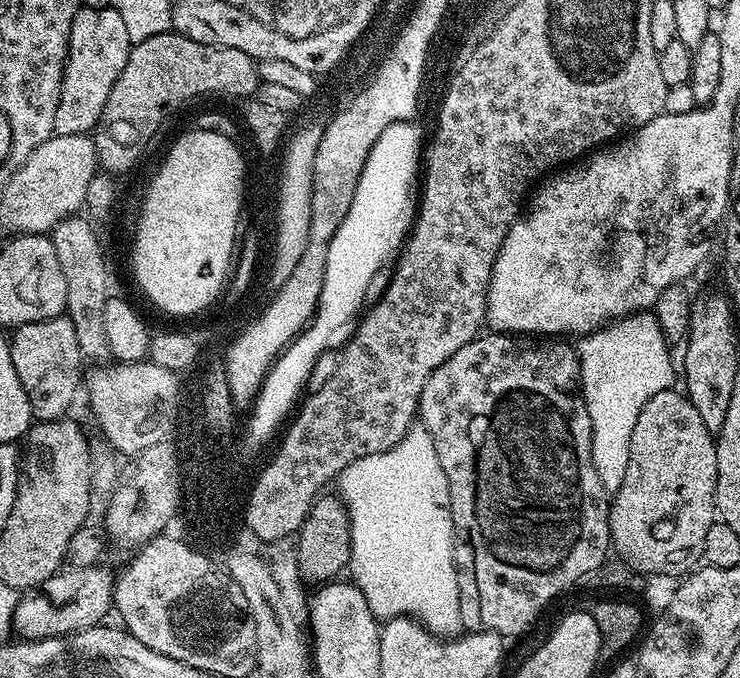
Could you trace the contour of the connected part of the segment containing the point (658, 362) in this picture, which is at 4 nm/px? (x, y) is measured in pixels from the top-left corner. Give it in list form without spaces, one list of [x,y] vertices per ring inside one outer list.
[[[651,311],[633,312],[631,316],[622,316],[619,320],[613,320],[585,335],[581,344],[578,344],[578,355],[580,358],[580,379],[582,385],[582,395],[584,397],[584,405],[590,414],[590,422],[592,423],[592,465],[598,470],[598,478],[602,482],[604,491],[609,494],[615,494],[618,486],[622,486],[622,478],[626,478],[626,466],[630,462],[630,434],[634,434],[634,422],[638,422],[638,414],[642,414],[642,406],[646,406],[646,402],[650,402],[650,398],[654,398],[654,394],[658,394],[662,390],[672,388],[672,356],[668,353],[670,341],[662,334],[662,330],[658,326],[655,315]]]

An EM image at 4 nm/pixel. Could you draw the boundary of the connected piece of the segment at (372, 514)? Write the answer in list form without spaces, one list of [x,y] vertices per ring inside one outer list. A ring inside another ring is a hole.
[[[413,426],[390,450],[375,452],[363,456],[361,460],[354,461],[338,477],[338,495],[348,507],[348,521],[352,531],[352,562],[350,565],[351,583],[362,590],[370,610],[378,618],[391,618],[393,616],[411,616],[420,621],[429,632],[441,638],[455,638],[461,635],[460,622],[460,595],[458,594],[458,578],[452,557],[452,511],[450,510],[450,494],[446,474],[442,470],[442,462],[438,462],[438,454],[434,450],[432,435],[422,426]]]

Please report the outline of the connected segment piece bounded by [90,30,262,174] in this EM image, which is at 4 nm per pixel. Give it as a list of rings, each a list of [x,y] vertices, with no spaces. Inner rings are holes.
[[[175,30],[154,34],[154,38],[133,44],[126,66],[122,66],[122,74],[118,74],[118,82],[114,82],[110,98],[106,98],[106,106],[90,136],[96,145],[99,167],[112,174],[134,167],[152,135],[163,126],[168,112],[179,104],[211,92],[252,98],[261,83],[257,61],[242,50],[194,42]]]

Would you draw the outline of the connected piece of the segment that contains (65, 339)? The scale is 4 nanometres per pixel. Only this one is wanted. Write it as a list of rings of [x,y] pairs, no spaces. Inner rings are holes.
[[[67,315],[21,324],[10,336],[10,358],[37,421],[57,420],[72,404],[82,384],[82,357],[76,331]]]

